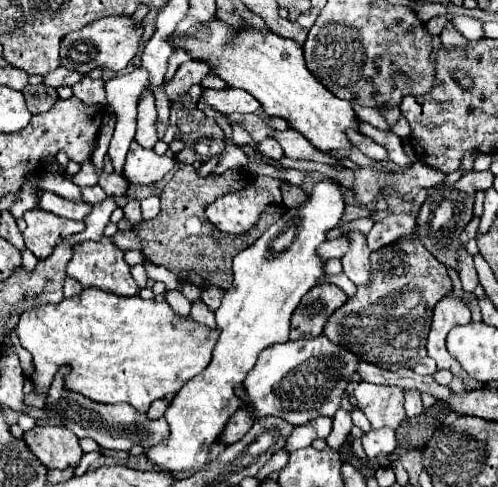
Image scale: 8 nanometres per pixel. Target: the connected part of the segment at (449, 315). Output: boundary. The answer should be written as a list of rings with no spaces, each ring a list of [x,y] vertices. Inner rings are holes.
[[[449,294],[447,298],[443,298],[435,310],[433,310],[433,322],[431,322],[431,330],[427,336],[427,356],[431,356],[437,362],[437,368],[447,368],[451,370],[457,378],[461,378],[465,382],[468,391],[481,389],[482,384],[477,380],[465,374],[465,370],[451,358],[451,354],[445,348],[445,338],[449,334],[449,330],[453,326],[461,326],[461,324],[469,324],[471,322],[471,312],[469,308],[457,300],[453,294]]]

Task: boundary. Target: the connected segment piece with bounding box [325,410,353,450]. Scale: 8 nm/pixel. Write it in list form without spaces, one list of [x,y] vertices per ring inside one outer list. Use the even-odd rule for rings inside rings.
[[[335,412],[335,416],[333,416],[333,430],[331,430],[331,436],[325,440],[327,442],[327,446],[331,448],[331,450],[341,450],[341,446],[345,444],[345,438],[347,438],[347,434],[349,434],[349,430],[351,430],[351,416],[347,414],[347,412]]]

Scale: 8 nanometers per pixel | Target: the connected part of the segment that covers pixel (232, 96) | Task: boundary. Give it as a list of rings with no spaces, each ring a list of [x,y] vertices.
[[[221,88],[221,90],[203,90],[199,96],[199,102],[205,102],[215,112],[227,116],[233,112],[257,112],[261,106],[259,102],[241,88]]]

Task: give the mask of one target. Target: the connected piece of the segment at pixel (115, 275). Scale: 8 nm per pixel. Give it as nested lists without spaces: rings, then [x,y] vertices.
[[[103,236],[97,242],[81,242],[77,246],[73,246],[73,258],[69,260],[67,266],[67,276],[77,278],[81,282],[83,288],[99,288],[105,292],[113,292],[117,296],[135,296],[137,294],[137,284],[131,276],[131,266],[125,262],[125,252],[117,246],[113,246],[113,238]]]

